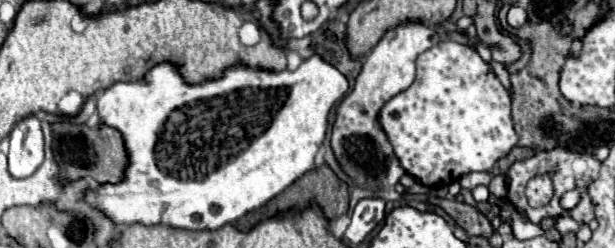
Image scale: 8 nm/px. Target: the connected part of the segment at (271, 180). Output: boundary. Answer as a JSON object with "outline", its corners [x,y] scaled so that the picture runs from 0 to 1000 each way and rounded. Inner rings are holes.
{"outline":[[[511,218],[511,226],[504,226],[504,234],[501,234],[501,242],[494,242],[494,250],[491,250],[491,258],[488,258],[488,274],[485,274],[485,282],[478,282],[478,290],[468,290],[468,282],[462,282],[462,290],[433,290],[433,282],[423,282],[423,290],[420,290],[420,282],[410,282],[410,274],[397,274],[397,266],[377,266],[377,274],[371,274],[371,282],[367,282],[367,290],[364,290],[364,306],[361,306],[361,315],[354,315],[354,323],[338,323],[338,331],[332,331],[332,339],[319,339],[319,347],[306,347],[306,339],[302,339],[302,331],[299,331],[299,323],[296,323],[296,306],[293,306],[293,298],[289,298],[289,274],[286,274],[286,266],[283,266],[283,258],[270,258],[270,250],[267,250],[267,258],[257,258],[257,266],[250,266],[250,274],[247,274],[247,282],[241,282],[241,290],[237,290],[237,306],[234,306],[234,323],[224,323],[224,331],[189,331],[189,339],[182,339],[182,347],[179,347],[179,355],[172,355],[172,363],[169,363],[169,371],[166,371],[166,379],[163,379],[163,395],[159,395],[159,411],[156,411],[156,435],[159,435],[159,476],[163,476],[163,492],[166,492],[166,500],[169,500],[169,508],[179,508],[179,516],[185,516],[185,524],[192,524],[192,532],[195,532],[195,540],[198,540],[198,556],[202,556],[202,589],[205,589],[205,621],[208,621],[208,669],[205,669],[205,685],[202,685],[202,718],[198,718],[198,726],[195,726],[195,734],[192,734],[192,742],[159,742],[159,750],[156,750],[156,758],[153,758],[153,766],[150,766],[150,758],[146,758],[146,766],[140,766],[140,774],[137,774],[137,815],[143,815],[143,823],[146,823],[146,831],[150,831],[150,839],[153,839],[153,847],[159,847],[159,855],[166,855],[166,863],[169,863],[169,871],[172,871],[172,879],[176,879],[176,887],[182,887],[182,895],[185,895],[185,903],[189,903],[189,911],[192,911],[192,903],[208,903],[208,911],[211,911],[211,903],[234,903],[234,911],[254,911],[254,903],[263,903],[263,911],[276,911],[276,919],[299,919],[299,927],[354,927],[354,919],[361,919],[361,911],[367,911],[367,903],[377,903],[377,895],[384,895],[384,887],[387,887],[387,879],[393,879],[393,871],[397,871],[397,863],[403,863],[403,855],[410,855],[410,847],[416,847],[416,839],[423,839],[423,831],[429,831],[429,823],[433,823],[433,815],[436,815],[436,806],[442,806],[442,798],[446,798],[446,790],[452,790],[452,782],[455,782],[455,774],[459,774],[459,766],[465,766],[465,758],[468,758],[468,750],[472,750],[472,742],[475,742],[475,734],[478,734],[478,726],[481,726],[481,718],[488,718],[488,710],[494,710],[494,702],[498,702],[498,694],[501,694],[501,685],[507,685],[507,669],[511,669],[511,637],[514,637],[514,621],[517,621],[517,597],[520,597],[520,581],[524,581],[524,565],[527,565],[527,548],[530,548],[530,516],[533,516],[533,460],[537,460],[537,444],[540,444],[540,427],[543,427],[543,419],[546,419],[546,411],[550,411],[550,403],[556,403],[556,387],[559,387],[559,379],[563,379],[563,363],[566,363],[566,323],[563,323],[563,315],[559,315],[559,306],[556,306],[556,298],[553,298],[553,290],[550,290],[550,282],[546,282],[546,274],[543,274],[543,266],[537,266],[537,258],[533,258],[533,250],[527,250],[527,242],[524,242],[524,234],[520,234],[520,226],[514,226],[514,218]],[[270,524],[276,524],[276,677],[273,677],[273,661],[270,661],[270,653],[263,653],[263,645],[270,645],[270,637],[273,637],[273,629],[270,629],[270,621],[263,621],[263,597],[267,597],[267,589],[270,589],[270,565],[267,565],[267,532],[270,532]]]}

